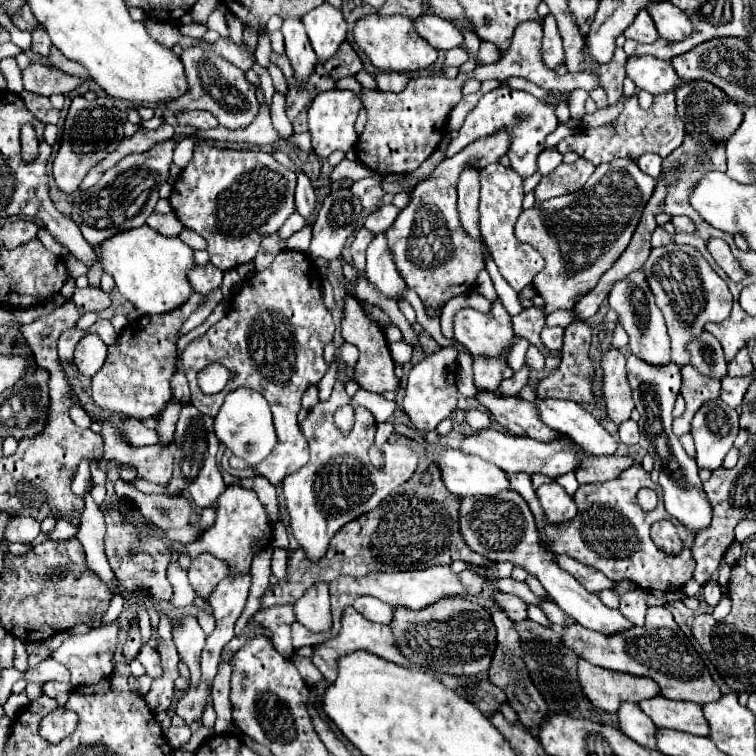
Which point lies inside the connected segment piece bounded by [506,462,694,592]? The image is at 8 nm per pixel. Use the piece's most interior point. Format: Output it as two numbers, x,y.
610,532

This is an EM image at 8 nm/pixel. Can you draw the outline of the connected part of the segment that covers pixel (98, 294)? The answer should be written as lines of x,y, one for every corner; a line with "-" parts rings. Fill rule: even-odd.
96,286
76,288
72,300
74,300
74,304
78,304
78,306
82,308
82,310
80,310
82,314
84,314
84,312
90,312
90,310
100,312
100,310
104,310
104,308
110,306
108,294
106,294
102,288
96,288

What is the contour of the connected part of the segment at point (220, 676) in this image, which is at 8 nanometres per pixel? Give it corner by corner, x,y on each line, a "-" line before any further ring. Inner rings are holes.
224,660
212,684
212,704
216,710
216,734
224,734
232,726
232,706
230,706
230,660

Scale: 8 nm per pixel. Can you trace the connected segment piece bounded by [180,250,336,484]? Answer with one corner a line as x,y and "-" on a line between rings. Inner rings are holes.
282,250
266,270
254,272
242,282
232,298
230,312
204,336
192,340
180,354
182,370
192,392
190,402
202,414
216,416
224,396
240,386
254,388
268,400
274,414
278,444
272,454
256,466
256,472
266,476
272,484
282,482
284,476
302,468
308,460
308,444
300,432
296,414
302,408
300,398
304,390
320,382
328,370
324,346
334,338
336,330
330,312
324,308
320,288
322,276
312,266
312,260
300,250
-
214,362
226,366
232,378
222,392
206,396
196,384
196,372

